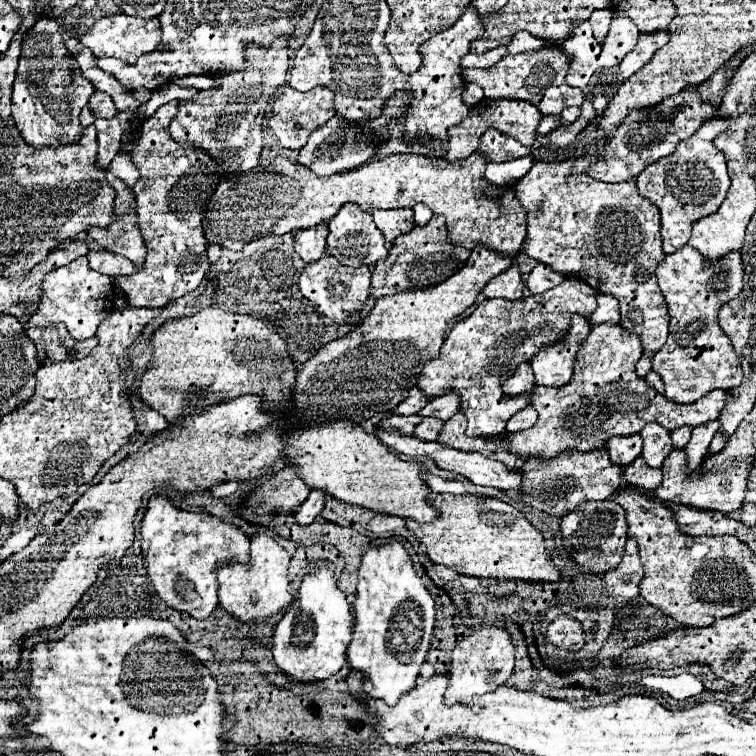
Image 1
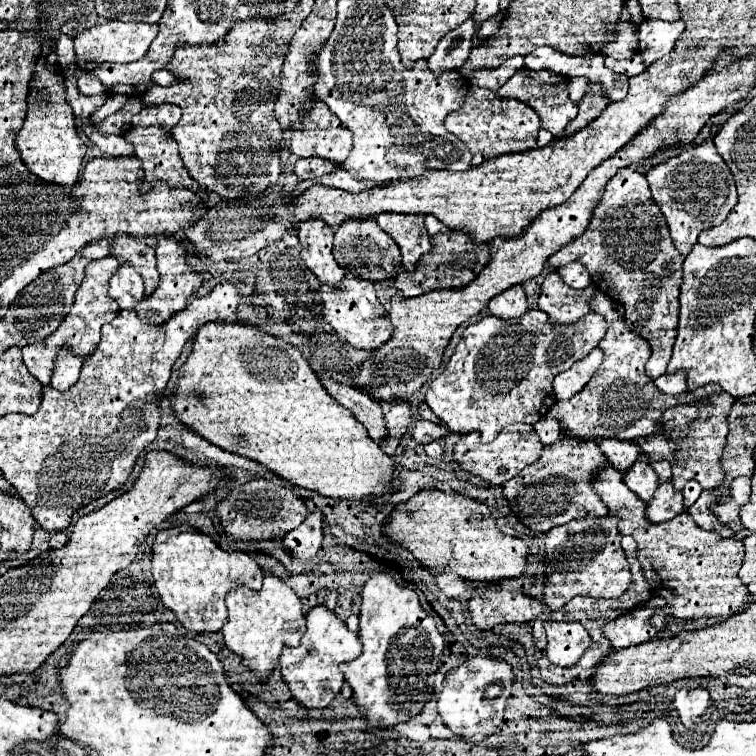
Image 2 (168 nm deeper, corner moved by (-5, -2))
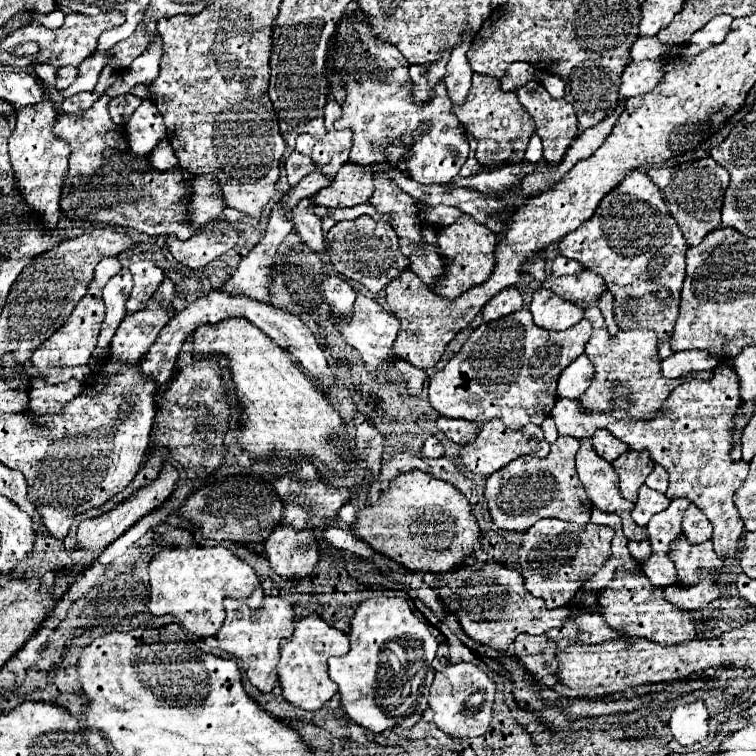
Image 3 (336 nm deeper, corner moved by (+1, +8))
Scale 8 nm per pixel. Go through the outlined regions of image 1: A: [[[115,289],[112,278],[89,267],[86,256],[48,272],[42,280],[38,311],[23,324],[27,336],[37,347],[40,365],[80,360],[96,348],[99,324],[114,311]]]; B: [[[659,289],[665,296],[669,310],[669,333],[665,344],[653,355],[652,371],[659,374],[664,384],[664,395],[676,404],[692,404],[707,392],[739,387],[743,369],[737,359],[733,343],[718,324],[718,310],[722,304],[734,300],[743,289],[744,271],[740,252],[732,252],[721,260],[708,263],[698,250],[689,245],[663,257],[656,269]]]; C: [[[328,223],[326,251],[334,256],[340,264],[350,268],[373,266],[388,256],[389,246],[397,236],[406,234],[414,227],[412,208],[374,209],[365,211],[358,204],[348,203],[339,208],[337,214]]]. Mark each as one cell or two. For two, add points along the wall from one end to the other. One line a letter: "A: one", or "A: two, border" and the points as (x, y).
A: two, border (30, 321), (31, 326), (61, 322), (66, 332), (77, 341), (84, 341), (95, 335)
B: one
C: two, border (371, 212), (374, 224), (381, 232), (388, 246)

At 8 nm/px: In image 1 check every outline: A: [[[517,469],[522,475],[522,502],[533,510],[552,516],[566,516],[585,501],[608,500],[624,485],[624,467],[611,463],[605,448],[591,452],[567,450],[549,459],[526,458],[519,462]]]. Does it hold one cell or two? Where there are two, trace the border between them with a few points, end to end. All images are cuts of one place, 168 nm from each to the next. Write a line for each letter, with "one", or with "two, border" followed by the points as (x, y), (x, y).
A: one

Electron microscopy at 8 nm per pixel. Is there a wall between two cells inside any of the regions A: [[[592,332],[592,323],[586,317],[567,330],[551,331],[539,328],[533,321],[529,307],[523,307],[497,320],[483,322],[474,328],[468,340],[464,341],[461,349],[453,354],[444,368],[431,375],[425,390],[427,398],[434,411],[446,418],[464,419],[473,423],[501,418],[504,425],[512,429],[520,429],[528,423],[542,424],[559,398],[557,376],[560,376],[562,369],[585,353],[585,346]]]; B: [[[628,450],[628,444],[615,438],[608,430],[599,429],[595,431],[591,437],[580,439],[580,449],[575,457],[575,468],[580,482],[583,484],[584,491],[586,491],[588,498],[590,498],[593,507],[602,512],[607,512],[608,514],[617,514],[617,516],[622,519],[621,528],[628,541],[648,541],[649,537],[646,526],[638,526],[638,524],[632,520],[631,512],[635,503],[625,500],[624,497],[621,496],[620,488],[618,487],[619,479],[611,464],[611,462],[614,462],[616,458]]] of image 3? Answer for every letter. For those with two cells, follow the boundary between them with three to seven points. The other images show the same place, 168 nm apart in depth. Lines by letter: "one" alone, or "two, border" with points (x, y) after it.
A: one
B: two, border (591, 437), (593, 449), (603, 459), (610, 462)

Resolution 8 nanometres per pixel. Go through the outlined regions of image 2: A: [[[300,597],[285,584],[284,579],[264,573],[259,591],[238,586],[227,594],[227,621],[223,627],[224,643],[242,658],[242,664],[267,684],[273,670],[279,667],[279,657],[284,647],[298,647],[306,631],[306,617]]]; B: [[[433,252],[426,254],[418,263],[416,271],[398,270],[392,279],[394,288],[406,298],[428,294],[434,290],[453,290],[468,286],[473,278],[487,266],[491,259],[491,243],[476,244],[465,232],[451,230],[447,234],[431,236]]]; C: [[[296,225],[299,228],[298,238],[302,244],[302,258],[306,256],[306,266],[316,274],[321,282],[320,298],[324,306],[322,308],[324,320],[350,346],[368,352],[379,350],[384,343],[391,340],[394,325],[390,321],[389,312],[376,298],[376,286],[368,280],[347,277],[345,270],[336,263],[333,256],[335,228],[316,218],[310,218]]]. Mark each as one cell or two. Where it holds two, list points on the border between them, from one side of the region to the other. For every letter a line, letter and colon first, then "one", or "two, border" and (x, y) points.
A: one
B: one
C: two, border (346, 276), (339, 286), (331, 287), (323, 283), (321, 284)

